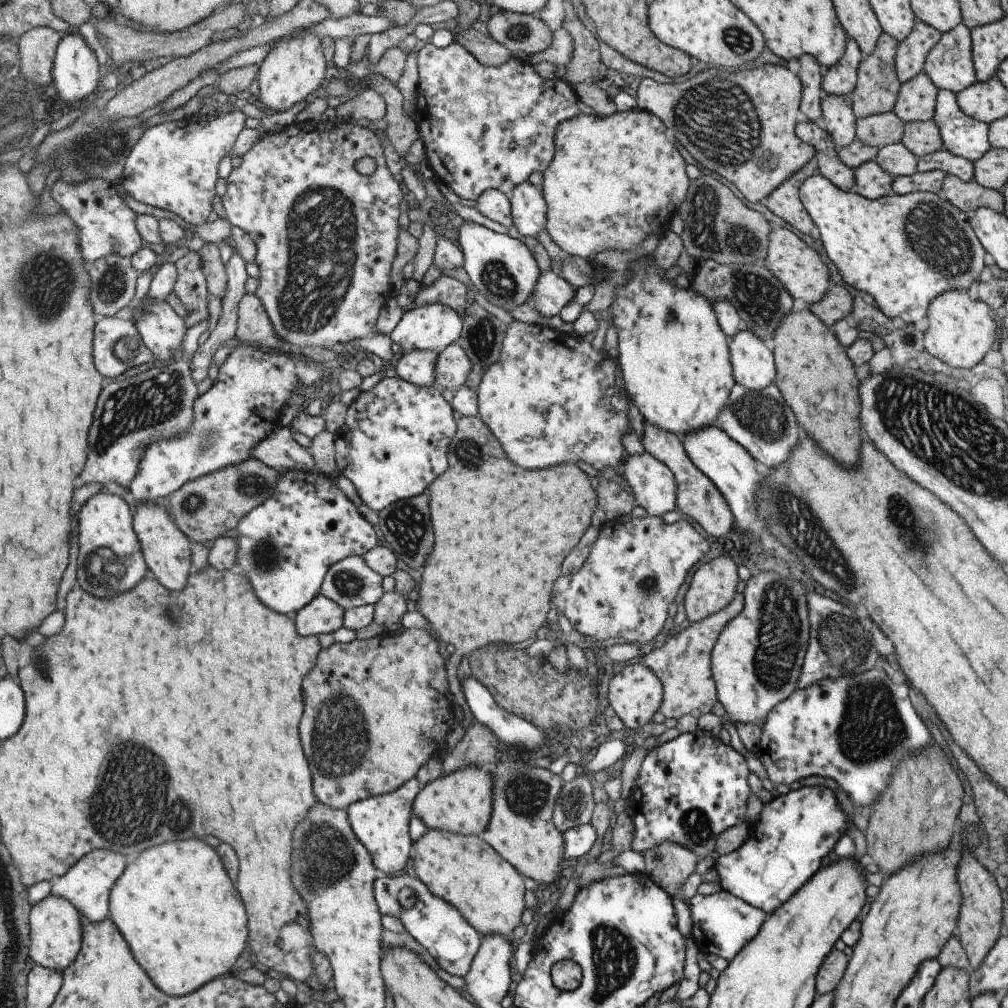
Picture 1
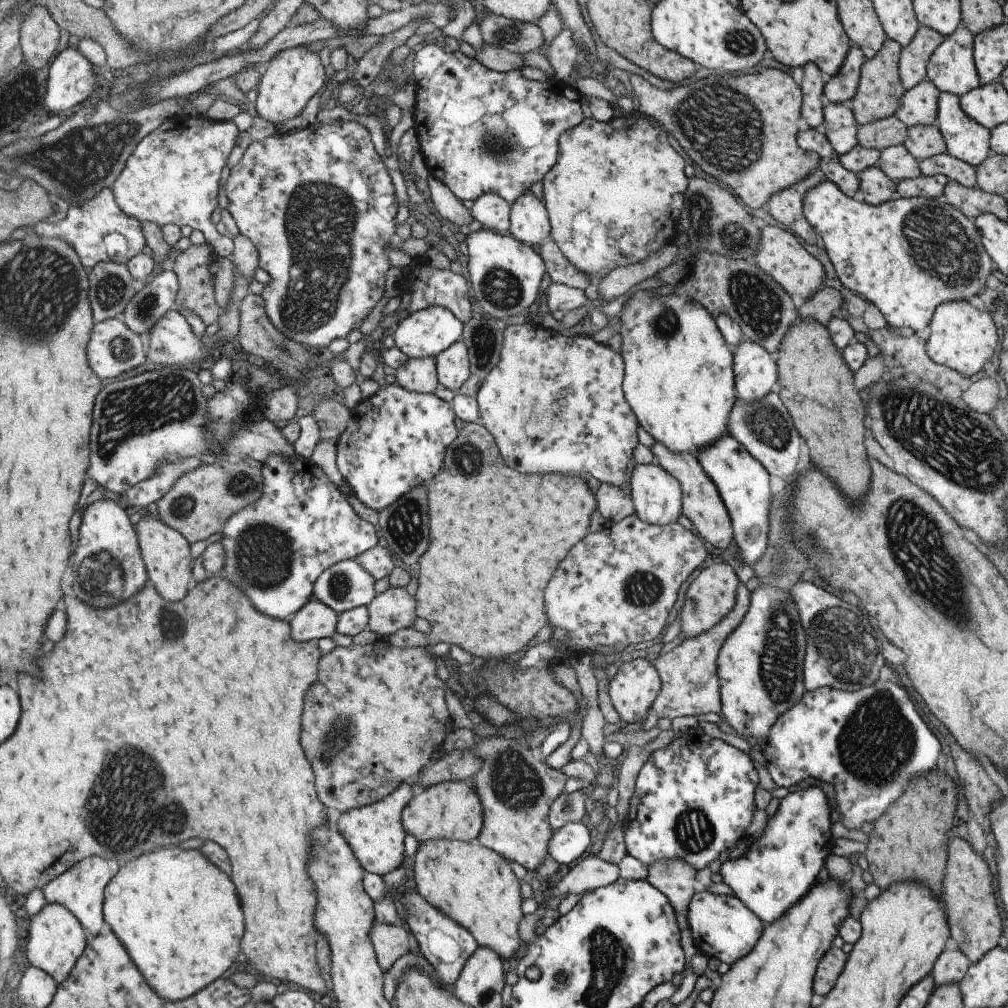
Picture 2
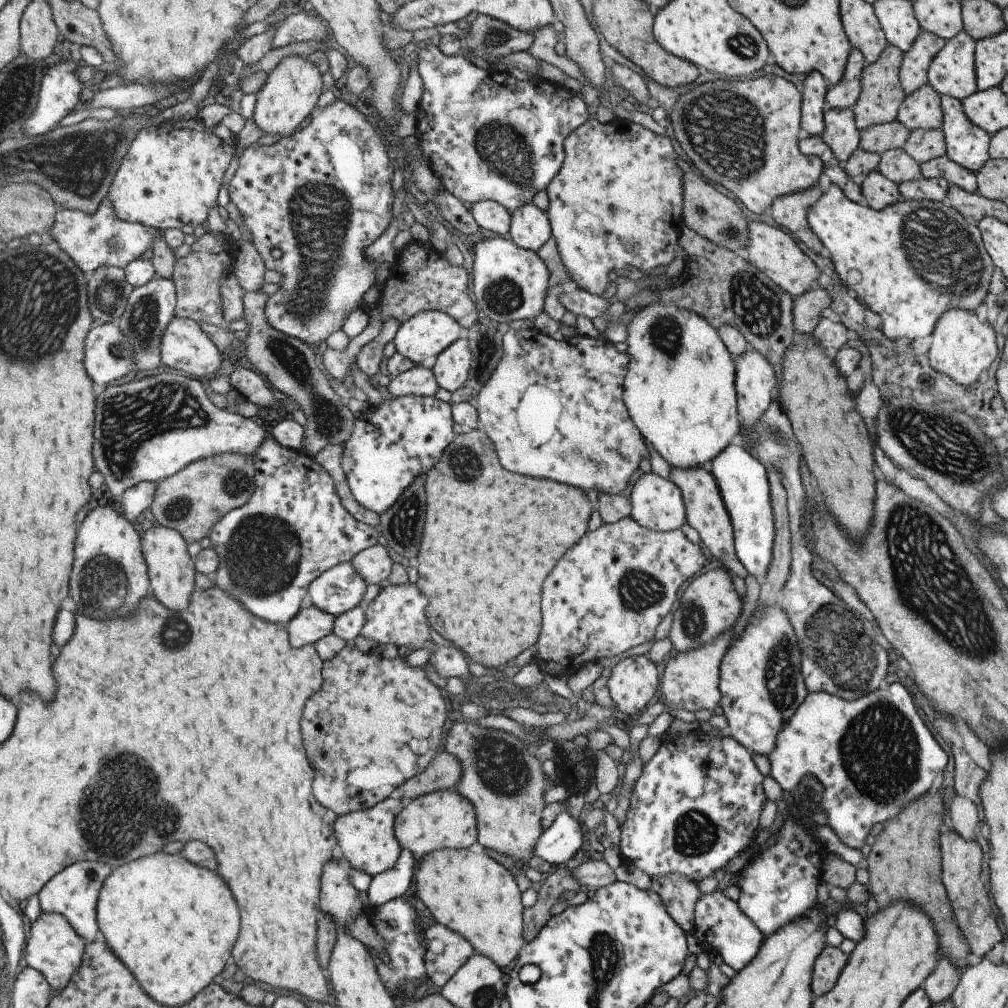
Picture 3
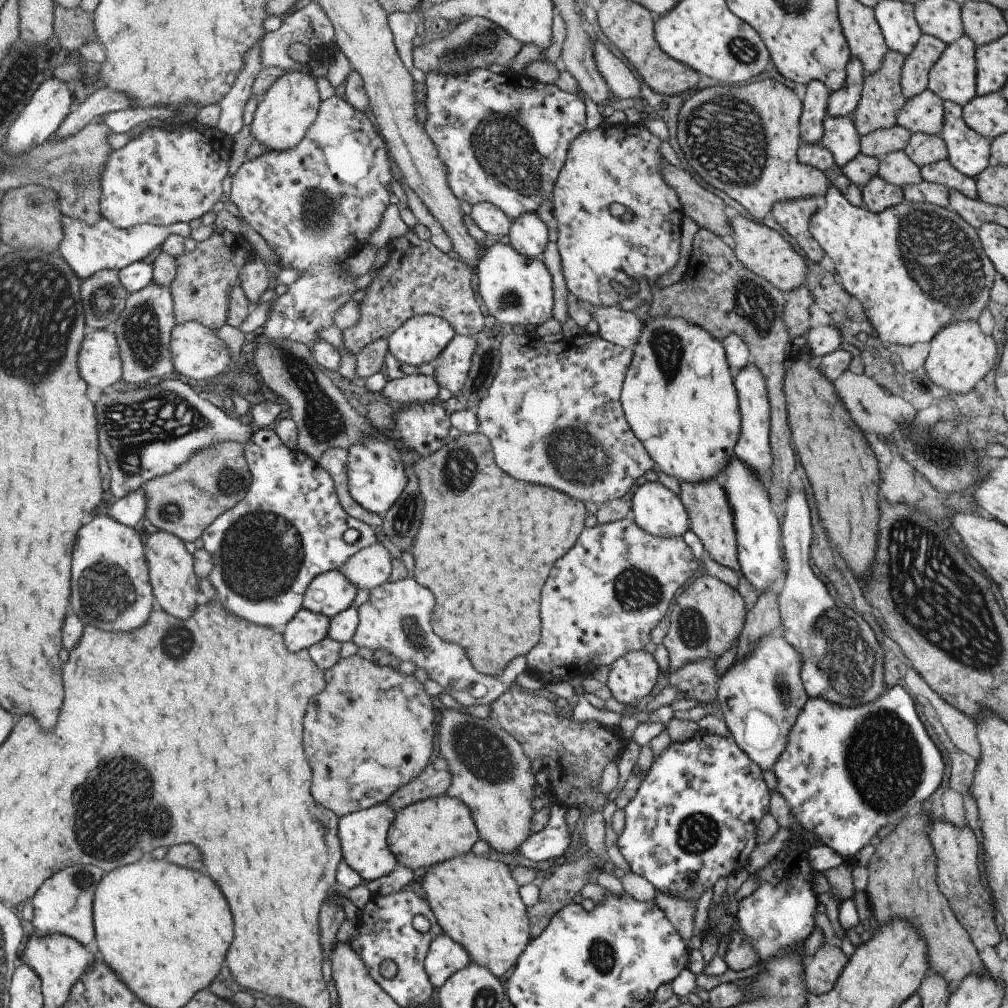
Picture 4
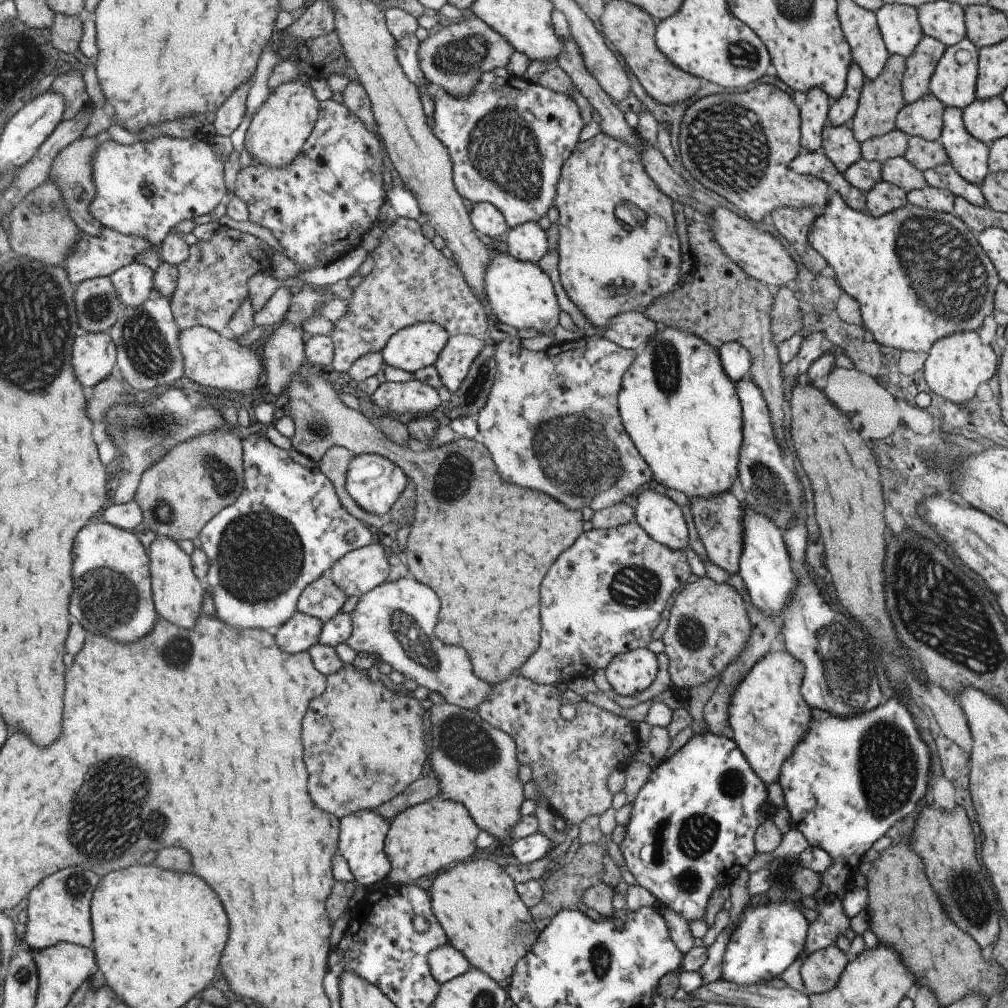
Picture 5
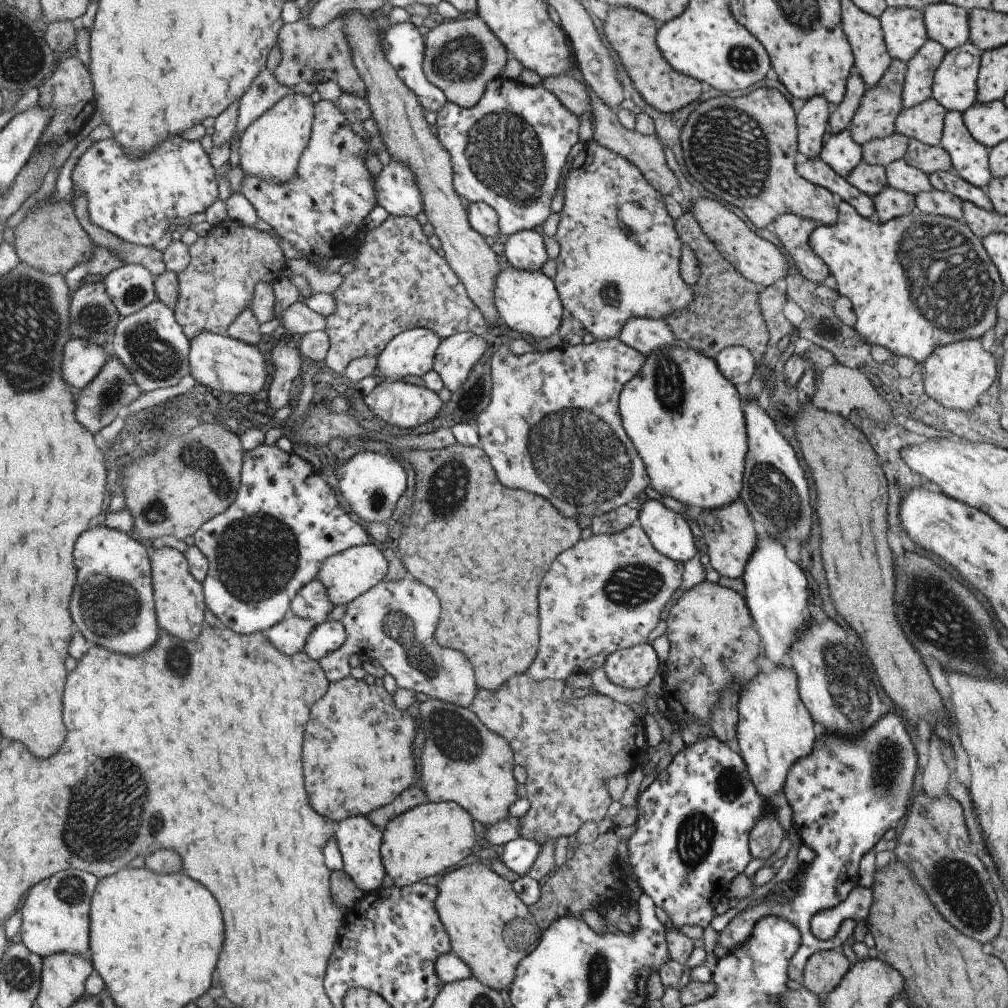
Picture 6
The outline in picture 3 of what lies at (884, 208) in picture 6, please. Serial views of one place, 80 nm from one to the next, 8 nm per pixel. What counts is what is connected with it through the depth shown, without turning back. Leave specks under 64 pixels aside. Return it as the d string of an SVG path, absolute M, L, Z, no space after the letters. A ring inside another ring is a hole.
M869 171L858 181L866 205L879 210L887 205L903 202L898 191L898 184L887 180L879 171Z

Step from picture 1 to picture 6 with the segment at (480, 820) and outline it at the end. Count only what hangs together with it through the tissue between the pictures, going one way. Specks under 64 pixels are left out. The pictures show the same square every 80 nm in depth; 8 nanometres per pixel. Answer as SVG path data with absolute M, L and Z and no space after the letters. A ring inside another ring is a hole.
M427 801L394 816L382 830L380 857L384 868L381 886L404 887L441 874L469 856L475 844L473 822L453 801Z

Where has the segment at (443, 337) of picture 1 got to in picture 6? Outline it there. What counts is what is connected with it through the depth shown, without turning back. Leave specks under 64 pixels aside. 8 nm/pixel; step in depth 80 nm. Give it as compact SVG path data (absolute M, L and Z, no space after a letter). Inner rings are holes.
M415 327L397 334L376 356L376 377L401 381L405 376L421 376L432 368L440 338L431 329Z

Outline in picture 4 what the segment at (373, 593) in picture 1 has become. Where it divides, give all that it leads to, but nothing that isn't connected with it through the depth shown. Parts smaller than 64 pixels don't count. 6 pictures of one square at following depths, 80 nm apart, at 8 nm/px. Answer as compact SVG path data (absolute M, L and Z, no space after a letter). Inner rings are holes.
M331 569L307 585L302 609L331 618L350 606L357 589L339 569Z

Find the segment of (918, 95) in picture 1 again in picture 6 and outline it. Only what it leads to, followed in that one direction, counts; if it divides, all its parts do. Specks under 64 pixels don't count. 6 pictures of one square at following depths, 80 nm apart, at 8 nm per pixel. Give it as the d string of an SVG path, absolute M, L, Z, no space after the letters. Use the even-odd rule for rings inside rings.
M933 98L901 109L894 120L895 132L926 145L939 145L946 110Z

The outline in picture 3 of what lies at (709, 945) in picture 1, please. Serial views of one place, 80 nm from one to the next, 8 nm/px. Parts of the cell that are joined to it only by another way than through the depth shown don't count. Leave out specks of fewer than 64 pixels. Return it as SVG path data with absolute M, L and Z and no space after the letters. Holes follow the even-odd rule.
M719 889L708 894L700 893L694 904L691 931L701 951L707 951L713 955L719 954L722 962L735 972L750 963L763 939L755 923L752 923L744 912L739 910L739 905L735 901L724 896Z

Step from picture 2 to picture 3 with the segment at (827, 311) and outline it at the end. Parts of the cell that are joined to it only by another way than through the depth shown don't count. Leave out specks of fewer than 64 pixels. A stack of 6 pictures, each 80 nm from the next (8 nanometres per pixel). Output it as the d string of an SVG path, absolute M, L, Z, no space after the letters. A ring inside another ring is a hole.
M814 285L792 302L792 325L796 334L811 333L822 319L821 310L833 305L831 294L821 285Z

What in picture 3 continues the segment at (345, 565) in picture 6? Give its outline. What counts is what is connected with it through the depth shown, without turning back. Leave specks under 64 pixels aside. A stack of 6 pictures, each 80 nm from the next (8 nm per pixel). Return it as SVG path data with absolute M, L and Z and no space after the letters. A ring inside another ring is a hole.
M371 545L350 560L352 567L367 584L383 585L391 572L392 561L381 545Z

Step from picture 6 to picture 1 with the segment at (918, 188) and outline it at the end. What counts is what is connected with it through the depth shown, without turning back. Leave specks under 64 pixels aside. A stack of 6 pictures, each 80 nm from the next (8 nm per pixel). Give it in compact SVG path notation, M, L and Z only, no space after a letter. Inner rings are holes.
M899 140L879 147L874 161L892 177L911 176L916 171L917 157Z

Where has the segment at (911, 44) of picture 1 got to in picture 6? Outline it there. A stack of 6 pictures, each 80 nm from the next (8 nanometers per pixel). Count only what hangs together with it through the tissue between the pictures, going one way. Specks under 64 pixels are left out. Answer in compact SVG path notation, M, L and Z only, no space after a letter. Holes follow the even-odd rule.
M927 40L906 62L902 84L902 108L906 109L931 97L932 76L946 50L934 40Z

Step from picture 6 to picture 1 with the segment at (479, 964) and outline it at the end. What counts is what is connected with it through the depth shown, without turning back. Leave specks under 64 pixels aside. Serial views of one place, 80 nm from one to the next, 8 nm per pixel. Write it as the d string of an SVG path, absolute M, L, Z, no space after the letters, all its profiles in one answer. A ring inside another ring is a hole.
M427 829L412 844L409 860L412 864L410 873L414 874L432 895L455 907L481 936L503 935L506 939L513 940L512 930L519 926L524 911L523 894L526 890L523 877L512 864L503 860L490 844L481 840L481 837Z

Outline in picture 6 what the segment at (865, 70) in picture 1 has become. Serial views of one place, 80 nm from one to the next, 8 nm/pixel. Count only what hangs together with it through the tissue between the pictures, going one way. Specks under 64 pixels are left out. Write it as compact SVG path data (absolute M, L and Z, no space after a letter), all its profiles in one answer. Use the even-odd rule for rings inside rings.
M891 59L887 70L881 75L881 78L874 85L866 87L854 117L847 128L853 142L862 145L871 139L880 139L895 132L894 120L902 109L901 93L905 71L906 63L904 61Z

